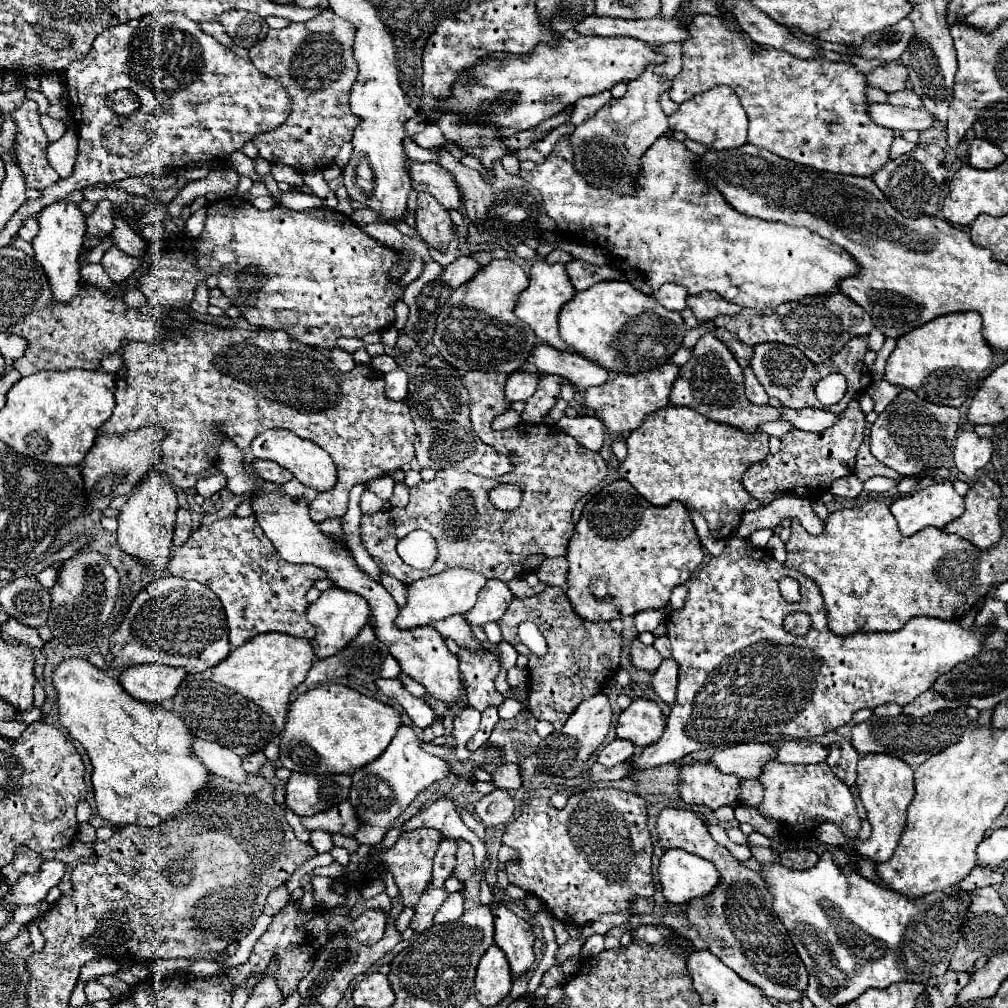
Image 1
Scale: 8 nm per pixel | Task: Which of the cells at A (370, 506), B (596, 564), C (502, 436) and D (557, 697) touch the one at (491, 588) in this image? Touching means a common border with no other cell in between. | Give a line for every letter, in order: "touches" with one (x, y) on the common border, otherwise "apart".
A: apart
B: apart
C: touches (497, 578)
D: touches (506, 609)

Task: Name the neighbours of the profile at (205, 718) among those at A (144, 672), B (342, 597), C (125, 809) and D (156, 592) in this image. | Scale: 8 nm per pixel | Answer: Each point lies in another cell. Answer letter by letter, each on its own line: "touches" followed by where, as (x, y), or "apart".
A: touches (176, 689)
B: touches (314, 649)
C: touches (181, 718)
D: touches (212, 666)

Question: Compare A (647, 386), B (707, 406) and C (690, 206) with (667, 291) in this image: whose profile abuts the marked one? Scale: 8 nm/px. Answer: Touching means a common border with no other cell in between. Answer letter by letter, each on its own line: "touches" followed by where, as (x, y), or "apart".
A: apart
B: apart
C: touches (673, 283)

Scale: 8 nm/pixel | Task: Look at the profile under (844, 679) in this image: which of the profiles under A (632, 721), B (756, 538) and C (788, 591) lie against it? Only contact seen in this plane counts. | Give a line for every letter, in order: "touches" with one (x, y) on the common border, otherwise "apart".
A: touches (659, 737)
B: touches (755, 545)
C: touches (798, 585)

